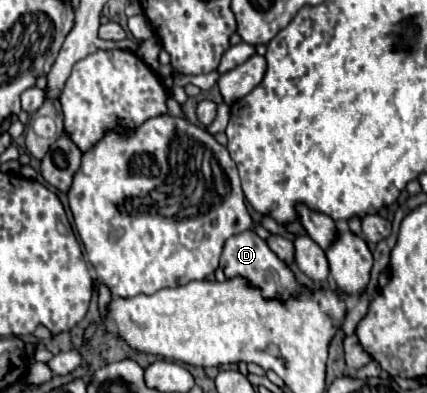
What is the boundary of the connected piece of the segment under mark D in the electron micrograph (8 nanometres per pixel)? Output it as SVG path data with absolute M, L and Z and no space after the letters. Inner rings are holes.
M246 230L242 234L236 234L236 236L228 238L228 242L224 244L222 256L220 256L220 268L224 270L226 278L242 276L246 282L250 282L250 286L254 286L256 290L260 290L266 300L272 300L272 298L288 300L288 298L292 298L292 296L296 296L300 292L300 284L298 284L294 272L286 266L284 260L280 260L270 250L270 246L266 244L266 240L262 240L252 230Z

